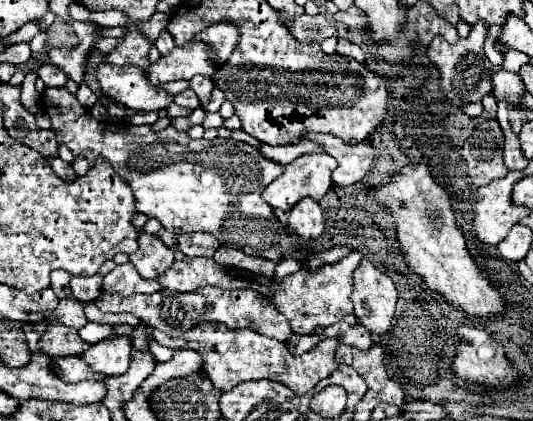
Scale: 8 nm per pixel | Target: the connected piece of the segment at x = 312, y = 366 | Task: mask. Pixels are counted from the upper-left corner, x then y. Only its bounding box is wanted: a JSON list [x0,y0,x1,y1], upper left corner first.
[153,323,340,395]

